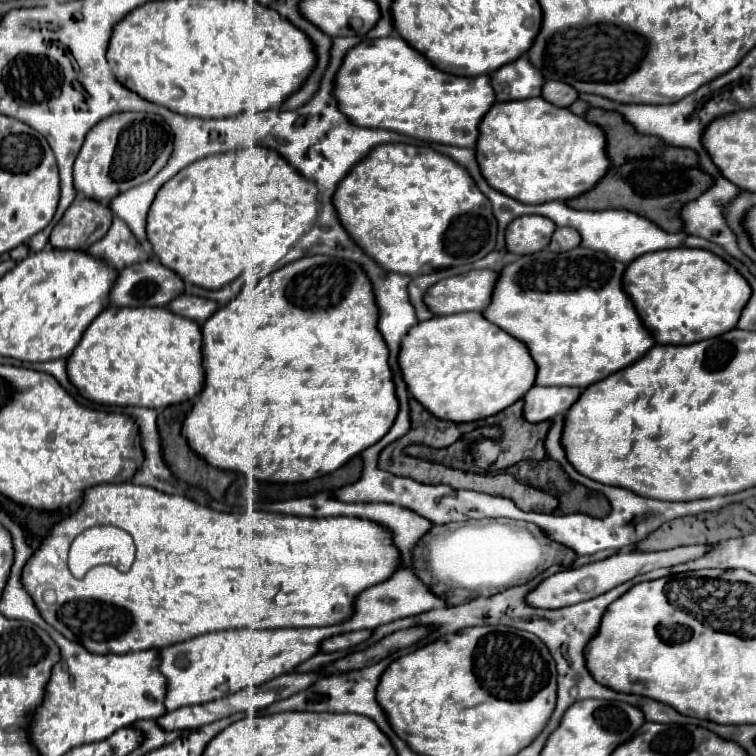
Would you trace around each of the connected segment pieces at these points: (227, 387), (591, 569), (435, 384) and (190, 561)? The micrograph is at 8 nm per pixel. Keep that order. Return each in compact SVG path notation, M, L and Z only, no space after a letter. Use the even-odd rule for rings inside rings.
M306 256L262 278L254 288L242 288L242 292L234 300L218 308L202 326L206 380L200 400L194 404L192 412L184 420L184 434L190 446L202 458L208 458L206 462L210 462L216 468L244 472L246 476L264 482L306 482L344 466L352 456L360 454L362 450L378 442L390 430L400 410L392 382L392 368L388 364L388 346L384 346L384 338L380 338L376 318L378 318L376 298L372 294L368 274L364 274L364 268L352 260L332 256Z
M704 544L672 548L672 550L662 550L662 552L638 552L638 550L630 552L630 550L622 550L622 552L610 556L606 560L600 560L600 562L594 562L594 564L586 564L582 568L570 568L570 570L564 570L564 572L558 572L554 576L546 578L536 590L532 590L526 596L526 602L530 606L536 606L536 608L570 606L570 604L600 596L600 594L612 590L614 586L618 586L618 584L622 584L626 580L632 580L638 574L646 574L646 572L656 570L656 568L668 568L668 566L684 564L684 562L694 560L694 558L702 558L708 550L710 550L710 546L704 546Z
M480 312L434 316L418 322L402 342L400 368L412 396L442 420L488 418L520 400L536 380L536 362L526 344L508 336Z
M100 484L94 486L84 494L84 504L82 508L72 514L70 518L62 520L52 528L52 534L42 542L40 550L28 560L22 572L22 582L24 588L30 592L34 598L40 614L48 624L52 624L58 632L62 632L68 640L80 642L86 650L94 654L128 654L134 650L150 650L150 648L164 648L170 644L178 644L184 640L190 640L194 636L206 634L206 632L218 632L218 630L228 630L228 628L252 628L252 630L278 630L278 628L309 628L312 626L334 626L346 622L354 614L354 598L372 584L386 582L396 568L400 566L400 550L392 546L392 538L388 538L388 530L384 526L376 526L376 522L364 522L364 518L308 518L308 516L288 516L288 514L274 514L274 512L262 512L250 508L244 514L228 514L228 512L216 512L208 506L202 506L186 496L172 496L158 492L156 488L148 486L136 486L136 484ZM98 524L110 524L126 530L128 534L134 534L134 544L136 544L136 562L128 572L120 572L112 566L96 566L92 568L86 578L78 580L70 574L66 566L68 558L68 548L72 540L84 532L86 528L98 526Z

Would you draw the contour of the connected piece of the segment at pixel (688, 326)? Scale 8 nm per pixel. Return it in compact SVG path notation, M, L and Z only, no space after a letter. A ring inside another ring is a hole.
M686 246L648 252L636 258L632 264L628 264L622 286L624 292L632 298L644 326L658 344L692 344L736 328L736 322L740 320L740 310L744 310L744 302L748 302L752 296L750 284L734 266L730 266L726 260L712 254L710 250Z

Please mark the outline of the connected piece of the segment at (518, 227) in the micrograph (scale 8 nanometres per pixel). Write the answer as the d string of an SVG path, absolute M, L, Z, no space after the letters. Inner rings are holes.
M520 216L506 228L506 250L534 254L550 244L556 224L544 216Z

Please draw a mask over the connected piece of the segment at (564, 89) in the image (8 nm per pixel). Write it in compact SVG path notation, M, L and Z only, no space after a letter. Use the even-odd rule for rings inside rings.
M548 80L542 88L542 98L552 102L554 106L560 106L560 108L568 108L572 106L572 102L578 98L578 92L564 84L564 82L556 82L556 80Z

